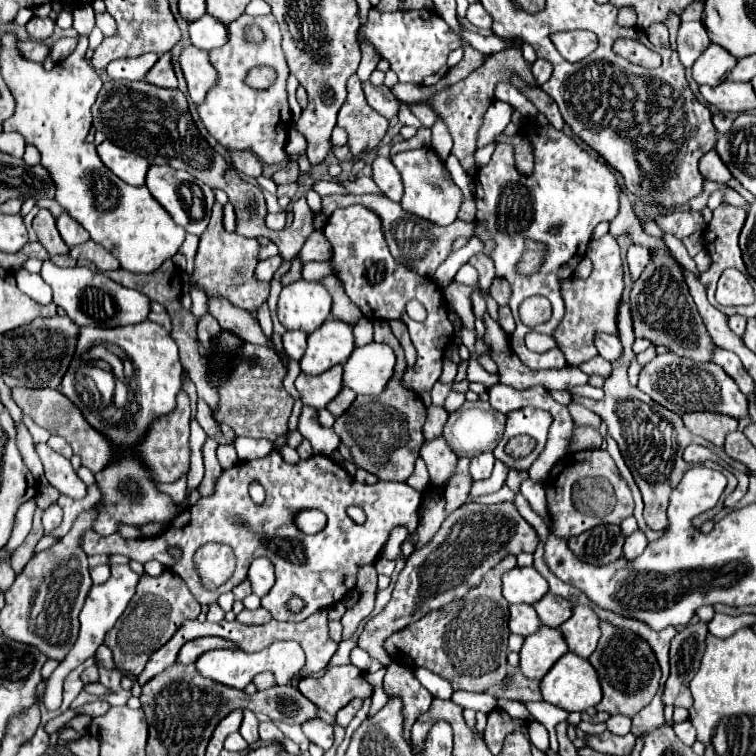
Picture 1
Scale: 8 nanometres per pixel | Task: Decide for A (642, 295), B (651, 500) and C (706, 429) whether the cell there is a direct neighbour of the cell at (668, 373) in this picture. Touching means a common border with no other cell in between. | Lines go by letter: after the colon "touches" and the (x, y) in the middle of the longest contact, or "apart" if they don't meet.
A: touches (689, 358)
B: touches (657, 402)
C: touches (711, 412)

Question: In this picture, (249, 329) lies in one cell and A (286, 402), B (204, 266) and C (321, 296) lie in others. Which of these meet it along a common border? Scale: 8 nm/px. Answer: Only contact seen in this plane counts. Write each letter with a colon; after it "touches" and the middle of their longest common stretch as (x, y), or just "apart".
A: touches (260, 344)
B: touches (231, 302)
C: apart

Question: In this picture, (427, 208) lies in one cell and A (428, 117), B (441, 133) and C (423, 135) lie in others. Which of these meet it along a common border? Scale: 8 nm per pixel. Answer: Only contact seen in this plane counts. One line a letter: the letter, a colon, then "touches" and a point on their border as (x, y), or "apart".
A: apart
B: touches (440, 161)
C: touches (411, 149)

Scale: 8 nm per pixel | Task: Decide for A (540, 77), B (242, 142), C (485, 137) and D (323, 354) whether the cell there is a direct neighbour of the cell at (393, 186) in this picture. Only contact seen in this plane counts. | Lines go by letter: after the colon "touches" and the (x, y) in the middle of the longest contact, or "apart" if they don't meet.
A: apart
B: apart
C: apart
D: apart

